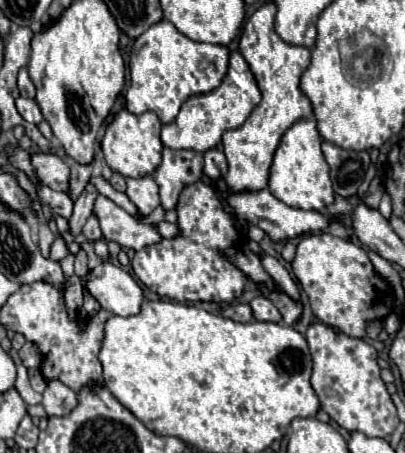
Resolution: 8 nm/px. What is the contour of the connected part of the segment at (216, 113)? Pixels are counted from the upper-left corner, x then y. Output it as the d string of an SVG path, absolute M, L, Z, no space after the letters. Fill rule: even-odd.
M234 51L230 55L228 73L226 73L222 85L210 93L190 97L182 105L176 119L172 123L162 125L162 131L160 131L162 145L170 147L170 149L194 149L198 153L214 149L220 143L224 131L236 129L246 121L250 111L260 103L260 97L262 97L260 89L256 85L256 79L254 79L248 63L244 61L244 57L238 51Z

